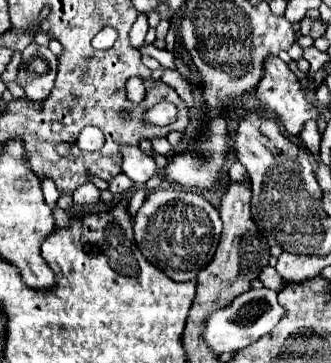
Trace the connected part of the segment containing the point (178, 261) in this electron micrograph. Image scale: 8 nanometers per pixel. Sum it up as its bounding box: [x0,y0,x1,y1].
[134,190,222,282]

